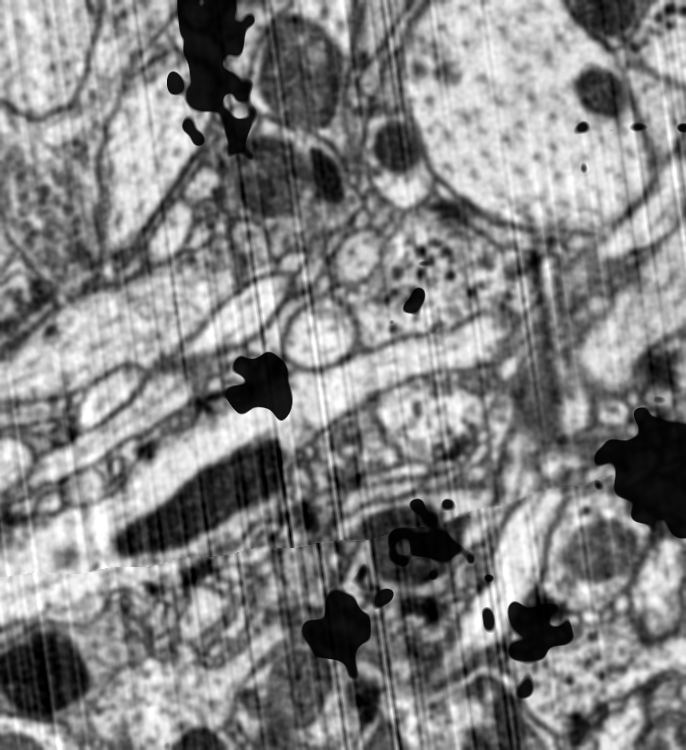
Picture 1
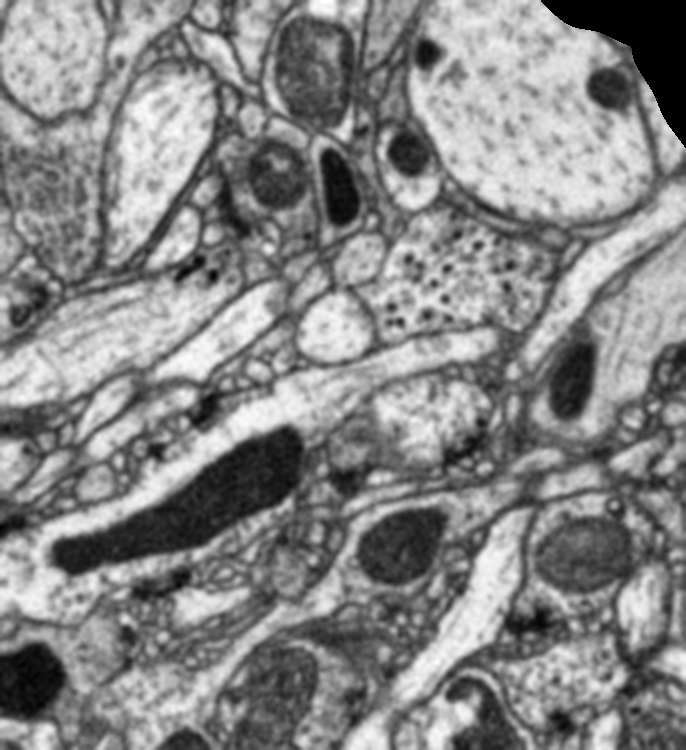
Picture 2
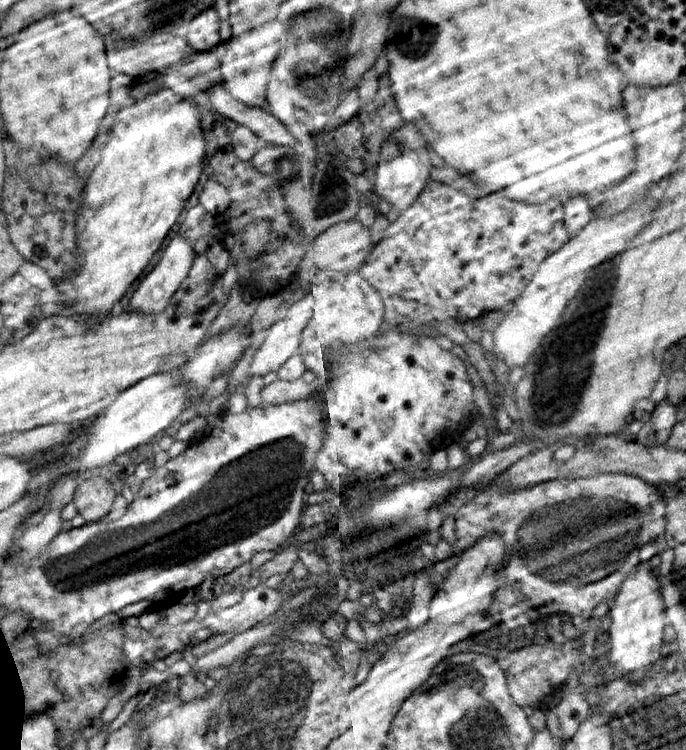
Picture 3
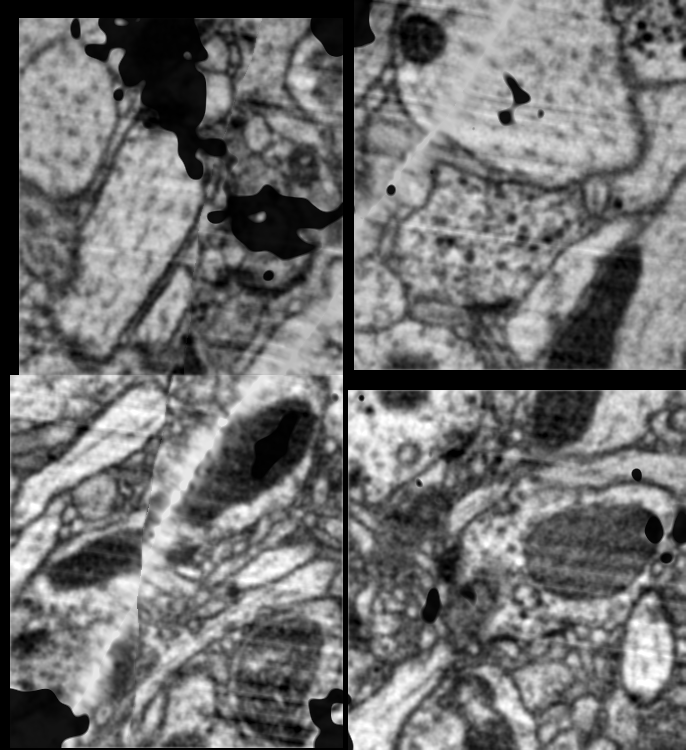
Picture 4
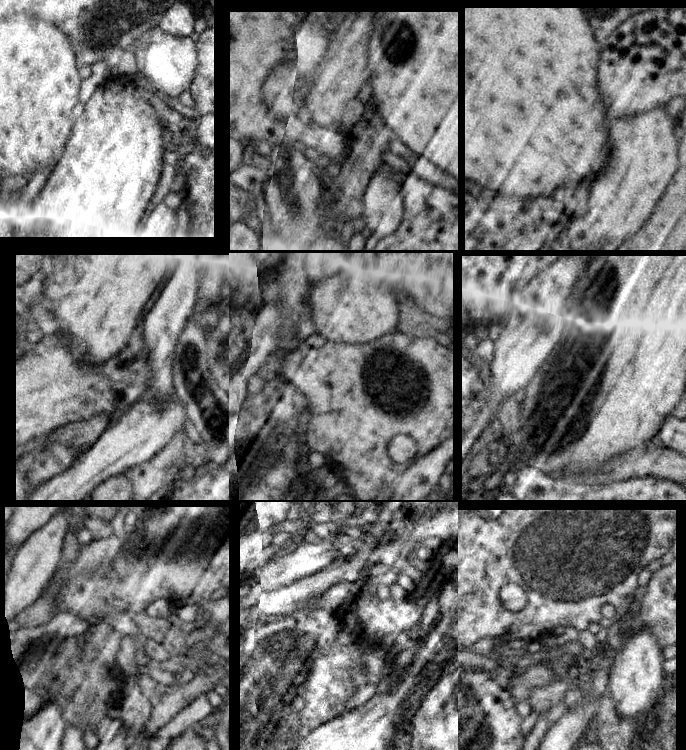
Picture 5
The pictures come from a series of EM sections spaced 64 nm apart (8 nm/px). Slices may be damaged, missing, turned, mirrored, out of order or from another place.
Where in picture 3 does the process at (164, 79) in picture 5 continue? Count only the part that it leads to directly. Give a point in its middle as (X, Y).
(172, 55)

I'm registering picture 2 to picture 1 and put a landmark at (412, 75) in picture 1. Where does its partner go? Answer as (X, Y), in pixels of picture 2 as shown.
(425, 73)

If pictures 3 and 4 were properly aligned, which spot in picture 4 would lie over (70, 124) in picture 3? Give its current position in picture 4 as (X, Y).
(79, 146)

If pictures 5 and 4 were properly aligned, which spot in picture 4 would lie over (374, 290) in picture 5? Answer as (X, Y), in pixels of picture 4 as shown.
(386, 280)

